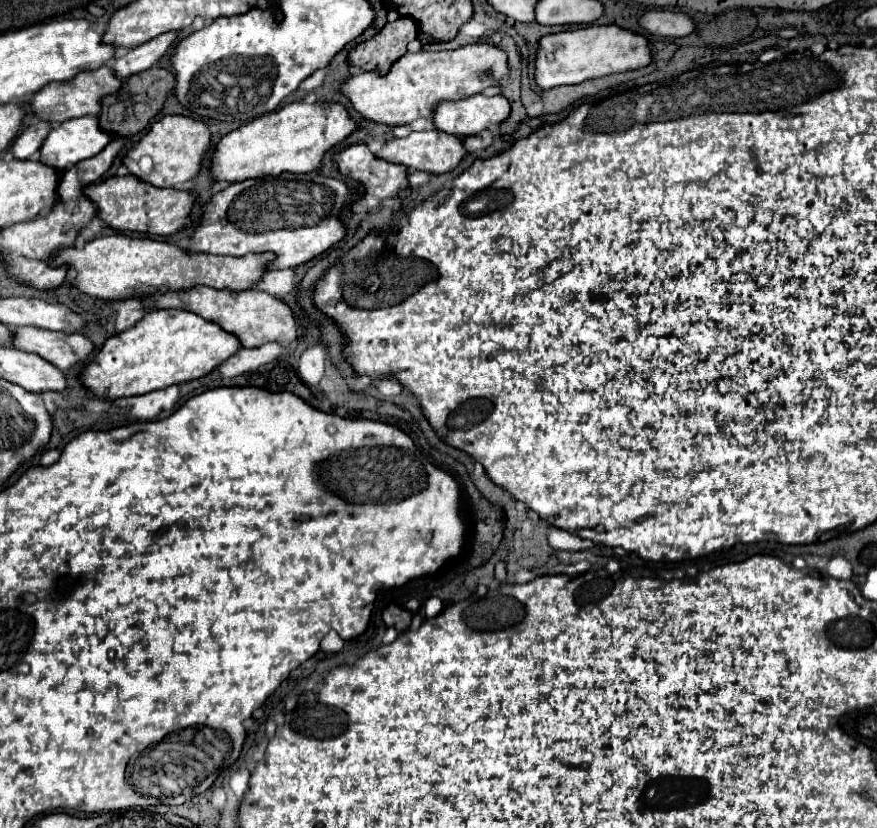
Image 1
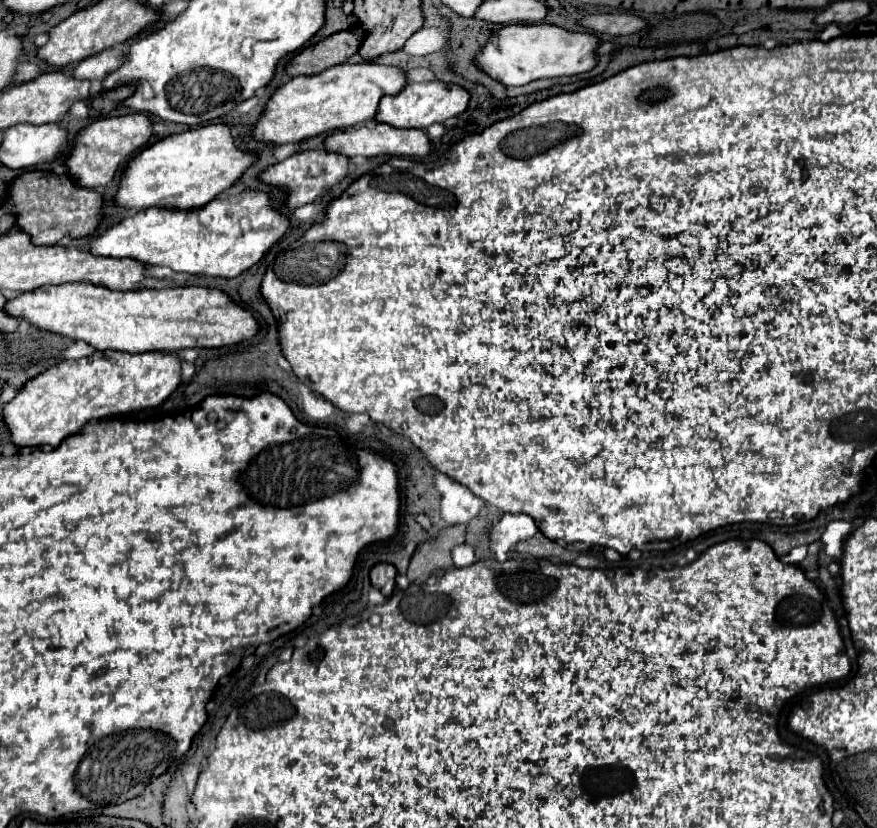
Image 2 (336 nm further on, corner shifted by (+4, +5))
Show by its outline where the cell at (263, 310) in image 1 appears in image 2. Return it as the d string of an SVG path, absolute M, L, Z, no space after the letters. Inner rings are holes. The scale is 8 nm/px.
M89 282L41 286L13 298L5 306L7 314L27 318L39 330L57 332L71 340L83 340L95 350L125 350L129 354L183 348L223 348L235 346L259 334L255 316L235 304L225 292L215 288L185 286L161 290L117 292Z

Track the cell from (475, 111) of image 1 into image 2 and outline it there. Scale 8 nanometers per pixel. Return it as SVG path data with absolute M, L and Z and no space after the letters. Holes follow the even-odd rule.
M409 82L405 90L401 90L397 96L383 96L379 102L379 112L377 112L377 120L391 124L395 128L429 128L431 124L437 122L445 122L453 116L459 116L461 112L465 112L467 104L469 104L469 92L457 84L447 84L447 82Z

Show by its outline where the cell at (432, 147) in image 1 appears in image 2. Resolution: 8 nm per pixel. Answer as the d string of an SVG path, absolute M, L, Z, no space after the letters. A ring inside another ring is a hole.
M377 124L373 130L361 126L361 128L349 128L349 130L341 130L341 132L333 132L327 140L325 140L325 150L335 152L335 154L343 154L343 156L405 156L405 158L423 158L431 152L431 142L429 136L425 134L425 130L401 130L389 124Z

